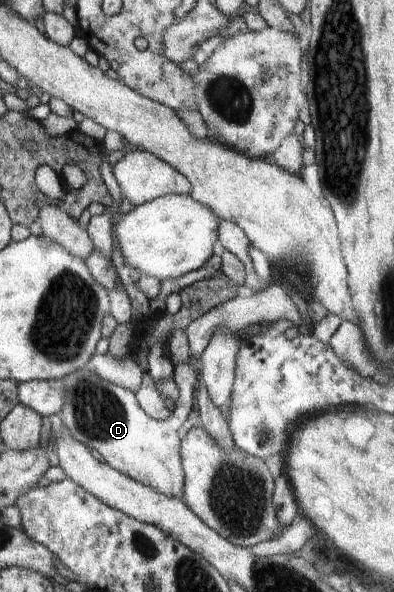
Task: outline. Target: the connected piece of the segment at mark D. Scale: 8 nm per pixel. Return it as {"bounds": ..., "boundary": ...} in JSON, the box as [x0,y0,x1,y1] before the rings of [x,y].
{"bounds":[60,356,199,499],"boundary":[[[192,356],[190,364],[178,363],[175,365],[173,379],[179,388],[179,399],[177,400],[176,408],[171,411],[171,415],[166,420],[159,421],[148,416],[140,408],[136,395],[132,391],[110,384],[86,368],[78,369],[63,378],[65,403],[60,416],[63,420],[64,428],[74,437],[74,440],[81,442],[89,449],[97,450],[112,468],[119,470],[126,476],[132,477],[140,484],[157,490],[163,495],[182,499],[185,474],[180,450],[183,437],[181,427],[186,422],[192,408],[192,392],[194,388],[198,388],[196,373],[199,374],[199,370],[199,359]]]}

